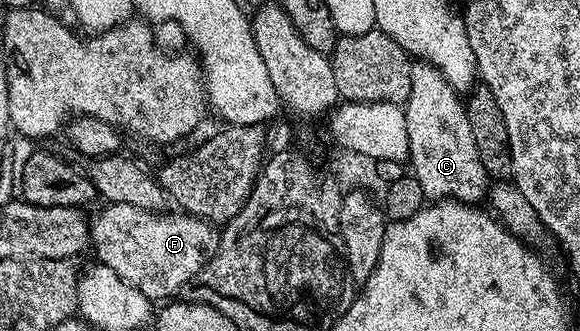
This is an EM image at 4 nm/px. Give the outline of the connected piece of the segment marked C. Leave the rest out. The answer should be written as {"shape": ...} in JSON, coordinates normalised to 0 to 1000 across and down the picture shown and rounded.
{"shape":[[[717,184],[707,208],[703,302],[693,320],[707,414],[702,489],[721,559],[728,559],[733,604],[784,601],[809,619],[826,616],[826,601],[843,586],[845,532],[824,474],[824,438],[817,438],[802,302],[747,190]]]}

